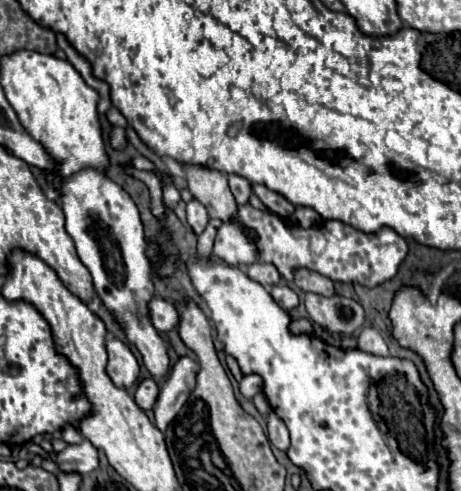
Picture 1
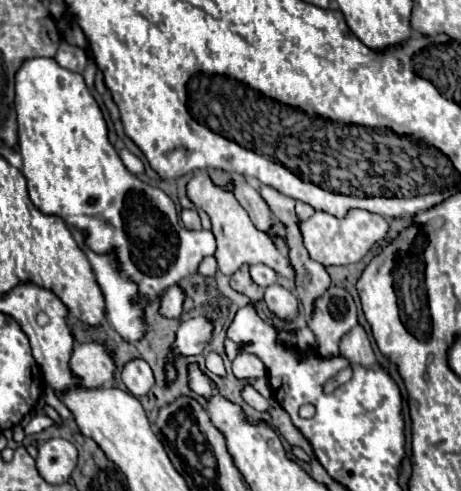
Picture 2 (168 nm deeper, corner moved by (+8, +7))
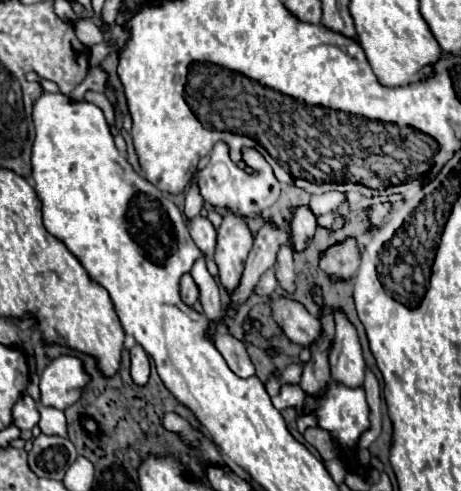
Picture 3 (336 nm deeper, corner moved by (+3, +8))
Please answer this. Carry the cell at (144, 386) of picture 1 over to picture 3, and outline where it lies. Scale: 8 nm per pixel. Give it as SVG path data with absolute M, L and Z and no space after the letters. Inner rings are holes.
M135 344L131 348L131 378L133 378L133 382L137 386L145 386L149 382L149 370L151 370L151 366L149 366L147 352L139 344Z

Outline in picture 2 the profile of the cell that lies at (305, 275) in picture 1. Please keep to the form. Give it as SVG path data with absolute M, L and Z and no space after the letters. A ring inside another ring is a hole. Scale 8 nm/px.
M196 173L190 179L190 183L188 183L188 197L192 199L192 203L198 209L206 211L210 221L212 221L212 233L216 237L216 253L214 253L214 257L218 261L218 269L224 275L230 277L244 263L264 263L266 267L274 269L278 275L284 275L284 277L290 277L290 279L294 277L294 271L292 271L292 267L288 263L288 257L274 247L272 239L266 233L258 231L252 225L248 213L244 211L244 207L236 201L236 197L230 191L224 191L224 189L216 187L210 181L208 173Z

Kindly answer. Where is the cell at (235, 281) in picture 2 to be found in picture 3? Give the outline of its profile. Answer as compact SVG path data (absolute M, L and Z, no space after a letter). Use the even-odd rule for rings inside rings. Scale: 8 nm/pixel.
M265 224L255 236L253 250L249 252L249 258L245 262L243 276L239 280L239 286L229 294L229 306L237 308L241 306L253 292L259 282L259 276L275 264L277 248L289 240L287 232L281 228L273 228L271 224Z

